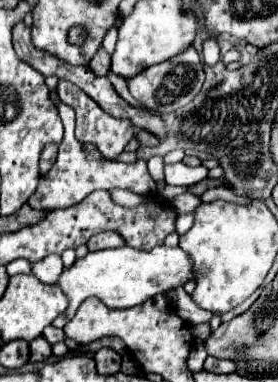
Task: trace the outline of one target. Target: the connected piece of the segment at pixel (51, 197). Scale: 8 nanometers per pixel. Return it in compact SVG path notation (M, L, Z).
M51 90L51 100L59 112L59 118L63 120L65 126L65 138L59 144L59 156L57 162L53 164L53 168L41 176L39 186L35 190L35 194L29 198L29 204L33 208L45 208L45 210L55 210L55 208L69 208L77 202L81 202L85 196L89 196L95 190L111 190L111 188L125 188L143 196L151 196L157 192L157 184L153 182L149 170L147 170L147 162L145 160L135 160L133 164L125 164L125 162L97 162L95 158L83 154L79 140L75 140L75 112L67 106L61 104L57 90Z

